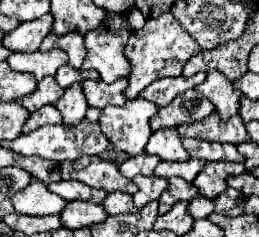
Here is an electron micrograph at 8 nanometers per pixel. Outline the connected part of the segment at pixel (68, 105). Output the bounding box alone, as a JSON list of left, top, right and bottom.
[55,83,87,127]

